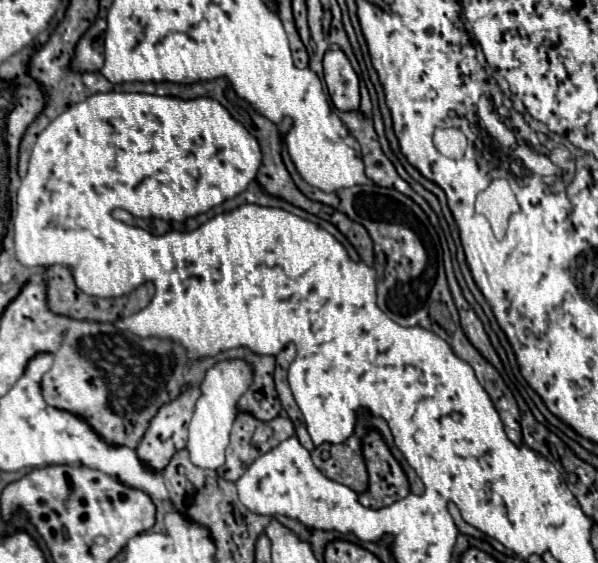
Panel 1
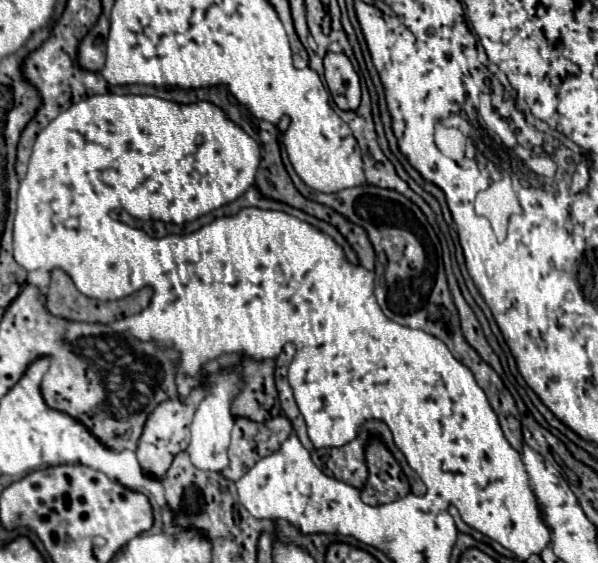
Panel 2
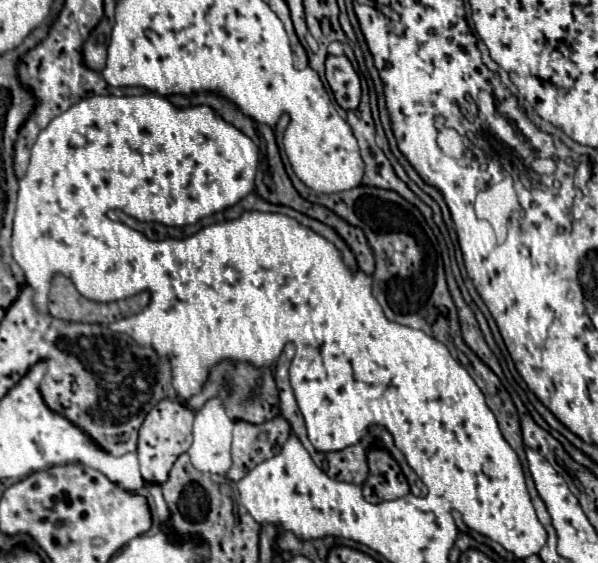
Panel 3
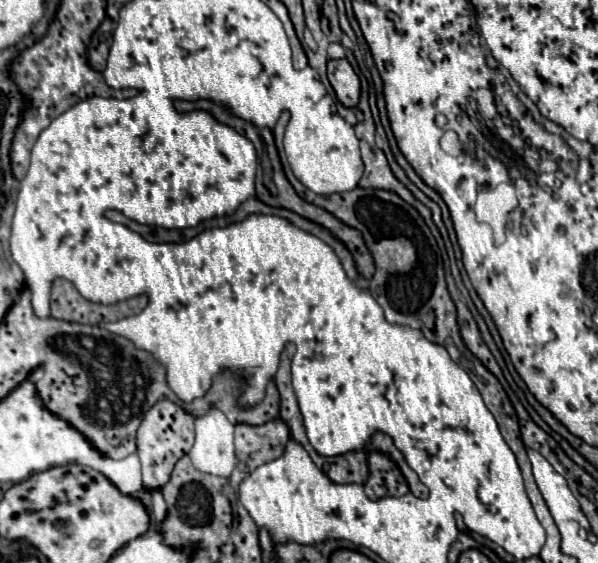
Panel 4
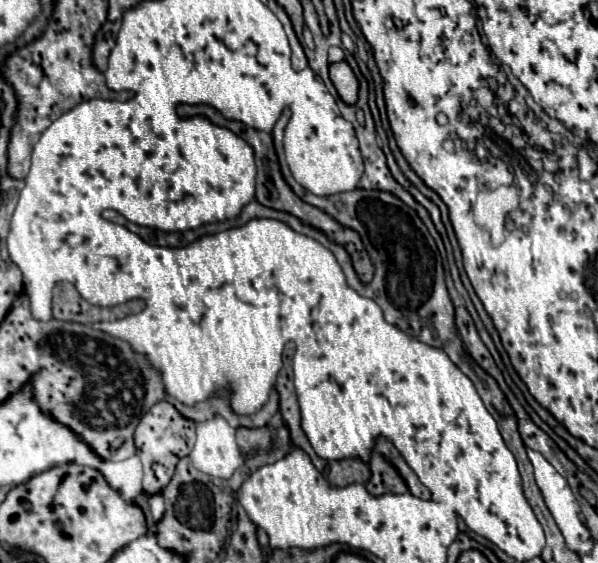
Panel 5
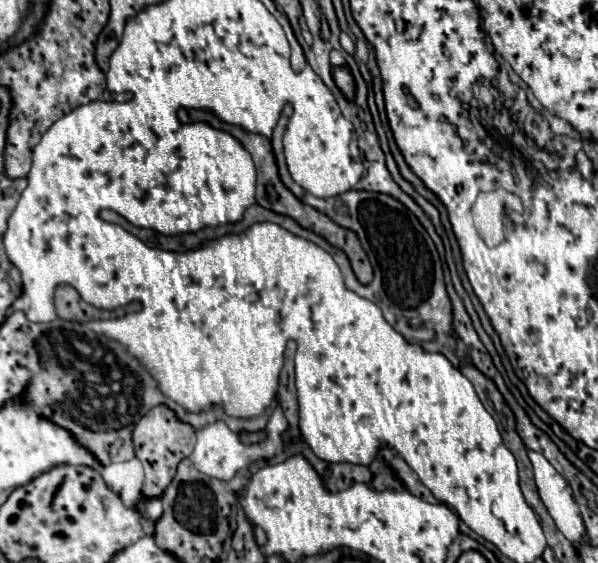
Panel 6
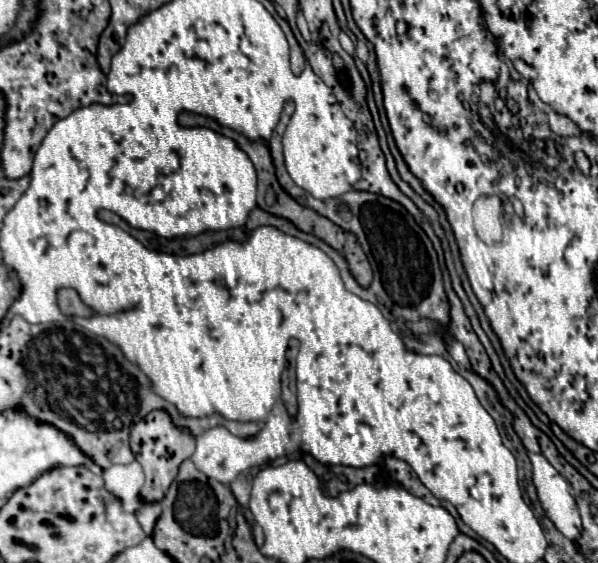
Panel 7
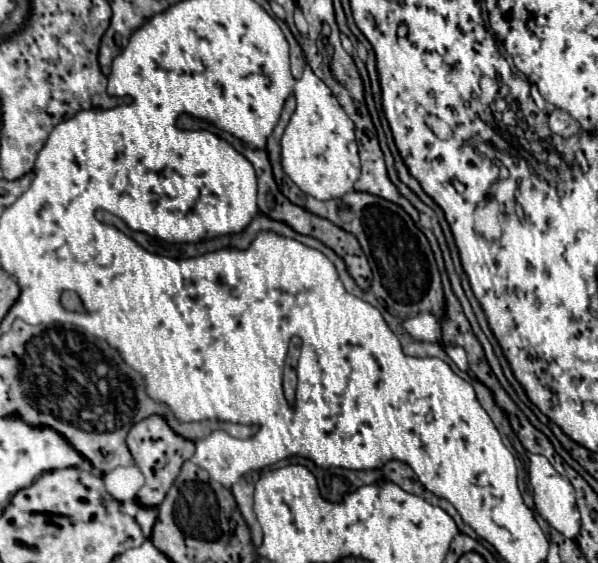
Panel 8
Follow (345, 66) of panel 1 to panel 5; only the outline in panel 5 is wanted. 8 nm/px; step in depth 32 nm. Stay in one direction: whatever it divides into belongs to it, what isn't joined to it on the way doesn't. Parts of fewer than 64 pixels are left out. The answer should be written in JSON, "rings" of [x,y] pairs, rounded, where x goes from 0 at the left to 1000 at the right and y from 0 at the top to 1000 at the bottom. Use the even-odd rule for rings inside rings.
{"rings":[[[579,110],[552,114],[552,139],[579,185],[592,185],[599,174],[599,146],[589,121]]]}

